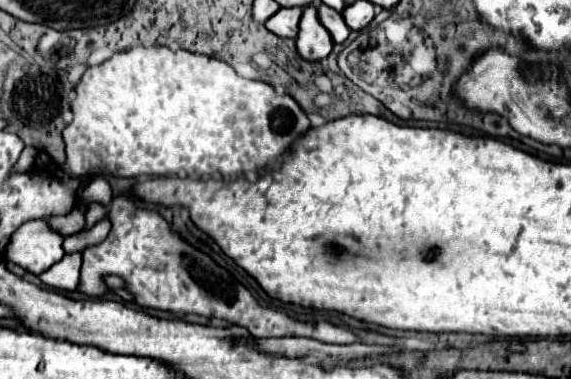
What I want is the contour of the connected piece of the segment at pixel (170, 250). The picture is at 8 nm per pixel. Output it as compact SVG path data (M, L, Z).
M130 193L113 197L109 218L112 225L109 236L97 246L87 246L83 252L79 290L89 296L101 296L107 290L101 280L105 274L117 274L125 280L131 294L139 294L139 306L143 308L217 316L245 326L255 338L307 336L329 344L361 342L349 328L335 326L327 320L301 322L279 310L263 308L241 282L231 280L231 274L225 268L219 268L213 258L173 232L159 212L139 208Z

